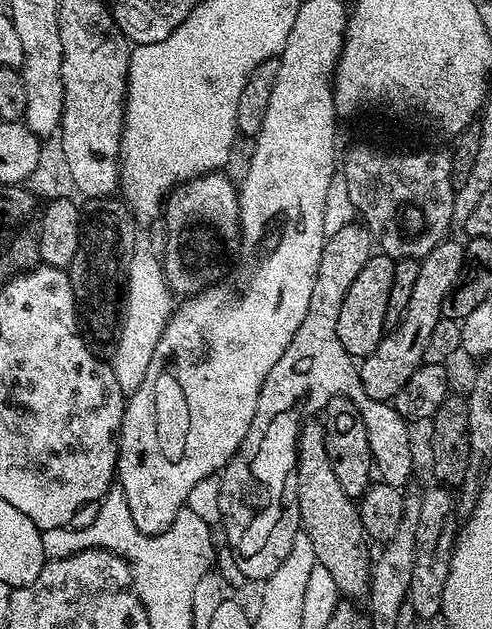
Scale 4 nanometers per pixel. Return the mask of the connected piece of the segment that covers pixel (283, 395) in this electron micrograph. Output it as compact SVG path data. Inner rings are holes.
M361 223L345 225L340 227L340 231L327 236L326 246L322 248L318 274L314 280L308 315L304 315L304 323L300 323L292 343L288 343L288 351L284 351L284 355L280 355L280 360L276 362L276 367L268 371L268 379L264 379L264 387L260 391L256 415L252 415L248 435L244 435L240 447L234 452L226 468L221 470L220 511L221 524L226 525L226 541L235 549L235 567L244 576L251 577L258 583L265 582L266 578L276 571L276 567L280 567L280 563L288 559L288 551L292 551L292 539L300 529L298 509L290 509L290 501L298 501L298 497L290 497L290 493L296 493L298 434L302 430L305 413L310 413L313 409L325 410L328 399L333 397L352 399L358 404L358 409L363 415L368 415L370 449L380 462L381 480L396 489L402 489L414 471L414 449L410 446L410 433L406 430L409 429L408 422L394 410L391 402L377 401L366 394L360 383L355 358L350 357L348 351L344 351L344 343L340 343L340 335L336 335L336 319L340 319L344 295L348 295L348 287L352 287L356 275L360 275L360 270L364 268L364 263L368 263L371 255L370 230Z

